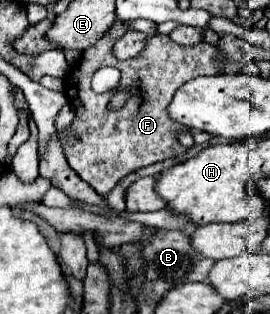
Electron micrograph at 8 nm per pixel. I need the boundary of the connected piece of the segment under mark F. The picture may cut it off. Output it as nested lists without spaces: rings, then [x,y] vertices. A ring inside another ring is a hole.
[[[117,20],[99,44],[81,54],[65,86],[65,94],[77,112],[73,130],[79,136],[73,146],[65,146],[65,156],[79,178],[91,184],[99,194],[109,192],[123,176],[137,168],[187,152],[187,148],[177,142],[177,134],[189,132],[189,128],[171,120],[167,106],[179,86],[201,74],[221,74],[225,62],[221,50],[215,46],[177,46],[169,36],[153,36],[135,58],[117,60],[113,56],[113,44],[125,32],[125,24]],[[103,66],[121,70],[121,88],[129,92],[129,98],[119,110],[107,110],[113,94],[95,94],[91,90],[91,76]]]

